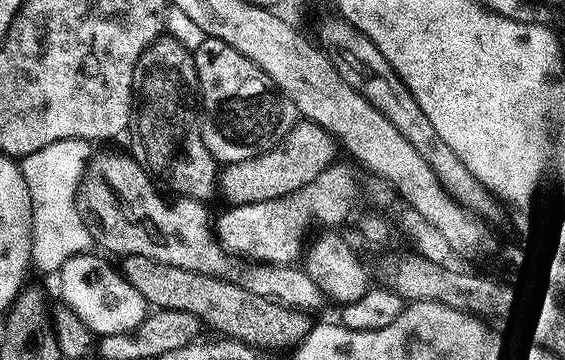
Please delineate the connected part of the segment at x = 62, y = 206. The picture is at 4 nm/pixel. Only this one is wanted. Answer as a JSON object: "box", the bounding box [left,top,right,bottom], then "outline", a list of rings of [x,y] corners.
{"box":[19,140,91,273],"outline":[[[60,140],[51,142],[51,146],[43,146],[43,150],[35,150],[35,154],[20,157],[19,167],[34,206],[31,264],[41,272],[56,273],[63,262],[82,251],[81,244],[91,240],[90,233],[89,236],[85,232],[77,233],[81,228],[81,220],[73,205],[73,196],[75,200],[91,156],[89,148],[91,144],[87,140]]]}

